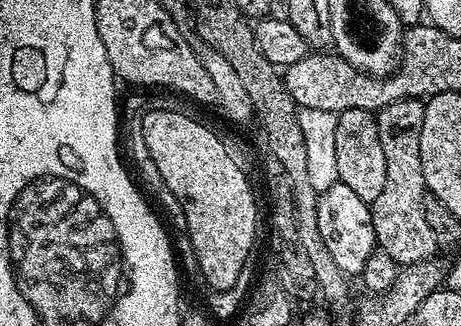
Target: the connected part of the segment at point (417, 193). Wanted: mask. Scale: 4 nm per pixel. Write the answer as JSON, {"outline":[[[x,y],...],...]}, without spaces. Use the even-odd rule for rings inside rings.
{"outline":[[[417,98],[392,100],[376,113],[379,142],[383,146],[383,159],[387,162],[387,179],[379,198],[371,205],[373,229],[377,248],[391,257],[399,266],[433,260],[438,251],[435,234],[423,218],[421,200],[427,195],[423,178],[423,162],[419,154],[419,134],[423,126],[425,105]]]}

